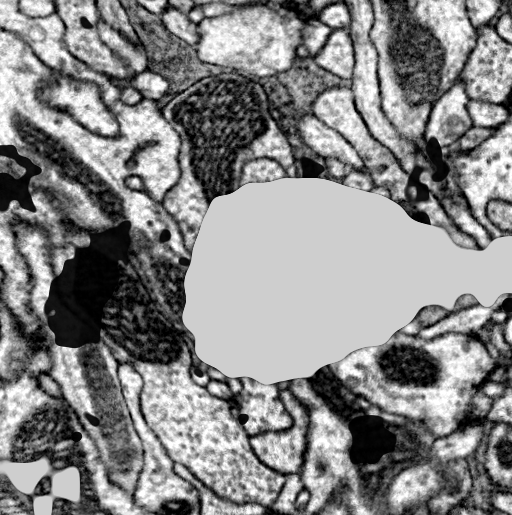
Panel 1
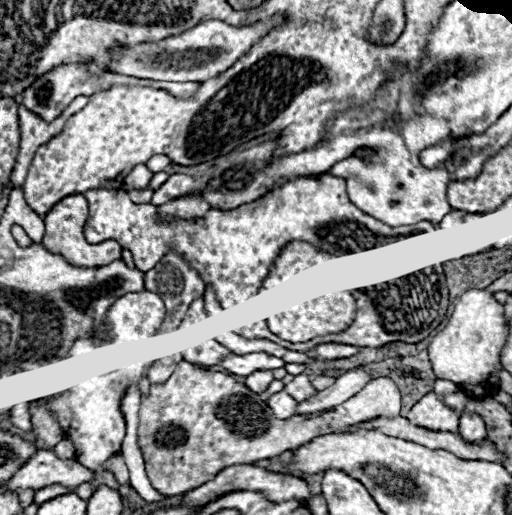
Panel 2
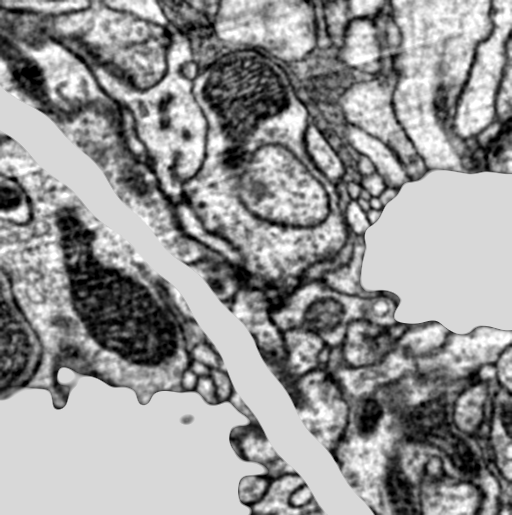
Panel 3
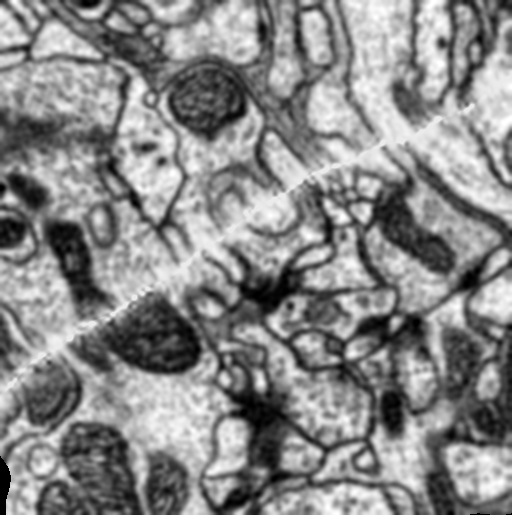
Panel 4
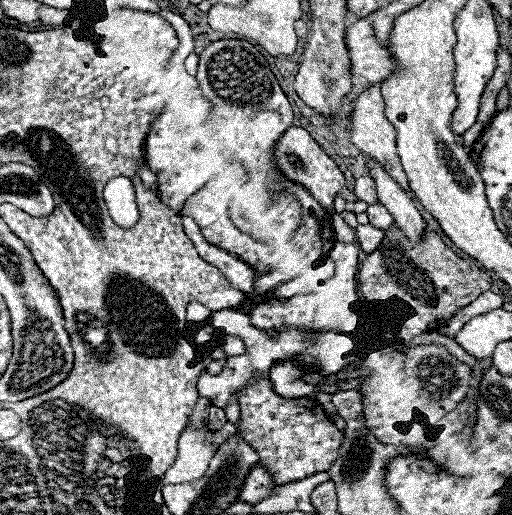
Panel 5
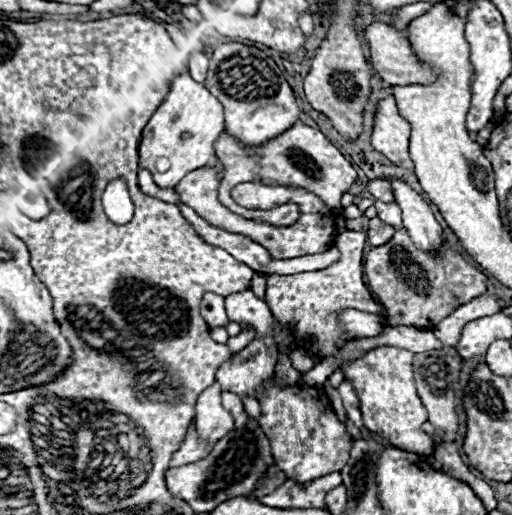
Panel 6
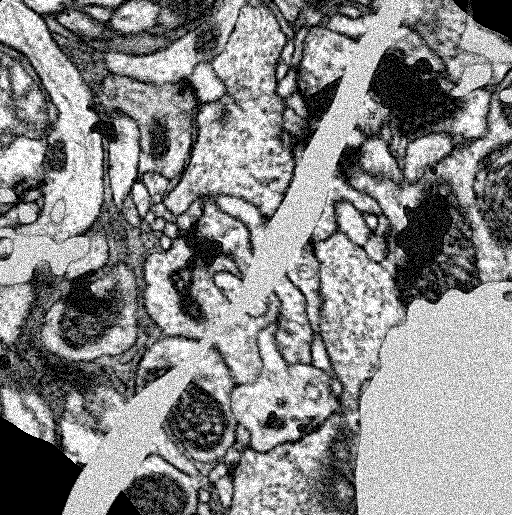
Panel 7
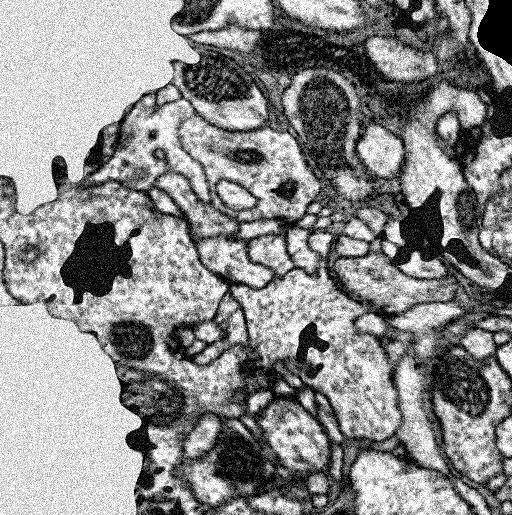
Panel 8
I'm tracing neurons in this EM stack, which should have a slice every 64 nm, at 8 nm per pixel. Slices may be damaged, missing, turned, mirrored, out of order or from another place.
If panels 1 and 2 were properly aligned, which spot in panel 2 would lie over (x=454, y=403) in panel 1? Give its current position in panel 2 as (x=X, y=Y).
(x=59, y=417)

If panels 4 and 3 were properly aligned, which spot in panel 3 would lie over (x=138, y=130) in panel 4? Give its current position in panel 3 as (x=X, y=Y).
(x=173, y=100)

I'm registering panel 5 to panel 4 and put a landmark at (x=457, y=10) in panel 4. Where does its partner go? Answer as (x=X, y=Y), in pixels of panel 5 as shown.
(x=497, y=48)

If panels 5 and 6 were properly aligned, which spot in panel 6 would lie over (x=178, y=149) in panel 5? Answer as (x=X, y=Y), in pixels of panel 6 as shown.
(x=168, y=142)

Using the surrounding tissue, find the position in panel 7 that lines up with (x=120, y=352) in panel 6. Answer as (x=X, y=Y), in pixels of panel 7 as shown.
(x=465, y=284)

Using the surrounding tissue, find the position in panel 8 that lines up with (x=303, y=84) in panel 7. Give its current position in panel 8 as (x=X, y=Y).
(x=298, y=406)

